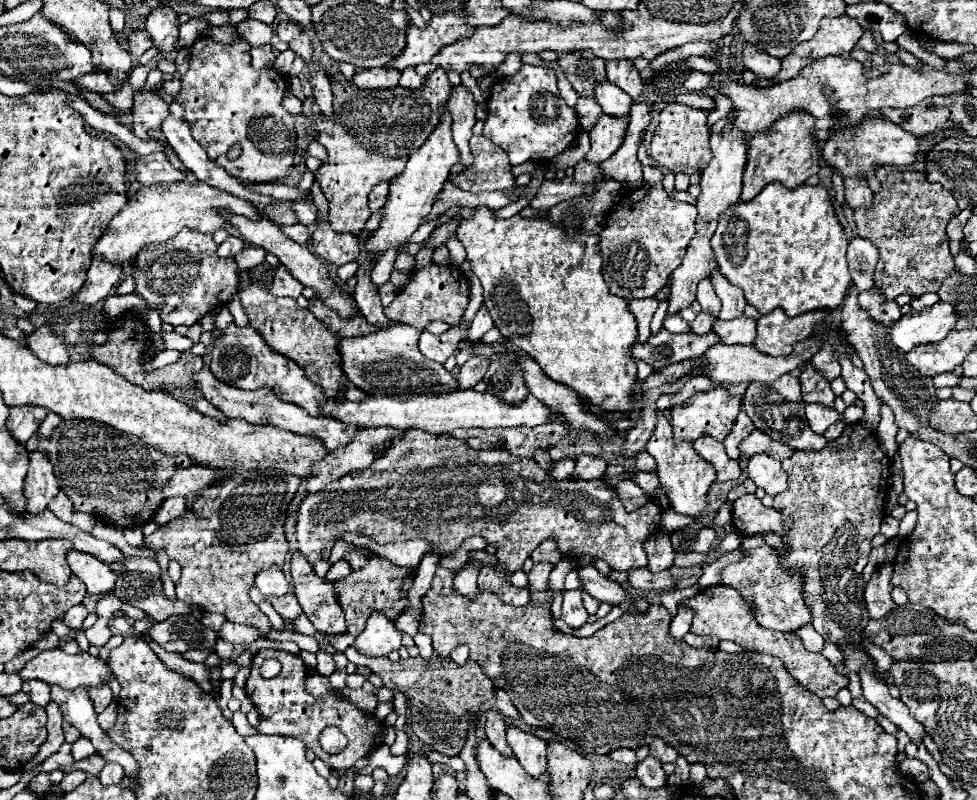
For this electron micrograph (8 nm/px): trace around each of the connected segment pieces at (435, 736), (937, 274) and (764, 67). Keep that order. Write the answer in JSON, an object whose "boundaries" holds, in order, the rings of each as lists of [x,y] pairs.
{"boundaries":[[[[325,636],[325,640],[335,646],[335,650],[343,652],[349,662],[371,668],[373,674],[381,676],[385,688],[401,690],[409,700],[407,708],[407,724],[411,732],[431,750],[437,750],[445,756],[457,756],[467,740],[469,718],[477,716],[481,708],[495,698],[493,682],[483,674],[475,660],[467,660],[463,666],[455,666],[452,660],[442,660],[436,654],[430,660],[420,656],[409,660],[391,661],[388,657],[367,658],[355,652],[355,636]]],[[[881,166],[877,170],[877,180],[881,182],[881,190],[873,194],[873,204],[869,208],[853,210],[853,220],[857,224],[859,236],[871,240],[881,252],[875,268],[875,286],[881,288],[885,300],[895,300],[899,294],[923,296],[925,292],[937,292],[941,282],[955,268],[953,256],[949,252],[949,238],[945,232],[949,218],[959,212],[953,194],[941,184],[929,182],[921,172],[899,170],[895,166]]],[[[743,48],[743,64],[747,70],[751,70],[757,76],[757,80],[773,78],[781,68],[779,58],[767,56],[763,52],[755,52],[755,48]]]]}

